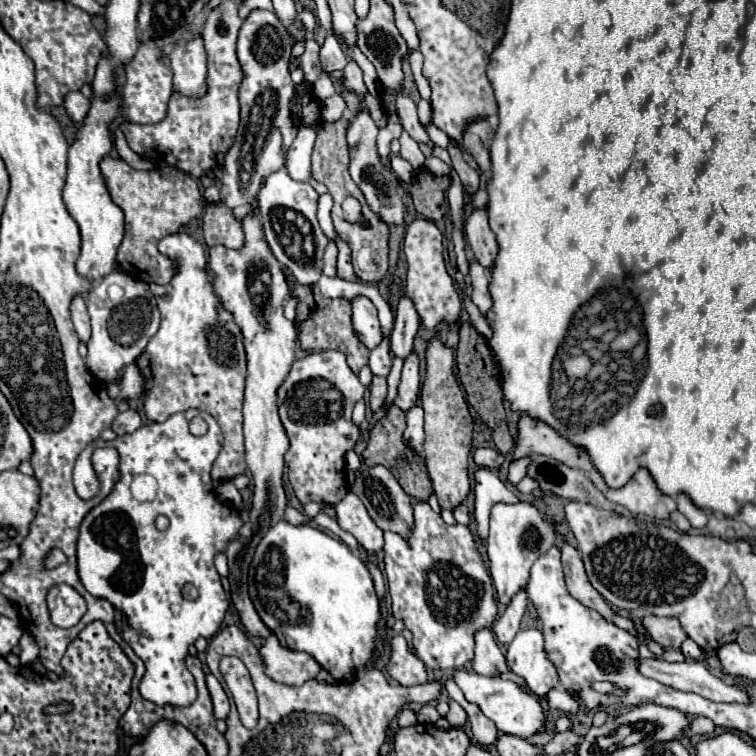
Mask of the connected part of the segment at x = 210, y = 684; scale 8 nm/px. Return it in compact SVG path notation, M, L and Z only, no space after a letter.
M207 674L207 688L209 688L211 698L213 698L215 718L227 718L227 714L229 714L229 698L227 698L223 686L219 684L219 680L213 674Z

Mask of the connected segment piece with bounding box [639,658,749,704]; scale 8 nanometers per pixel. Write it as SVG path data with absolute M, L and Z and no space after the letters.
M643 658L639 662L639 672L647 678L659 680L661 684L667 684L683 692L695 692L713 702L749 702L749 696L741 688L725 684L723 680L713 676L701 662L695 660L683 664L669 664Z

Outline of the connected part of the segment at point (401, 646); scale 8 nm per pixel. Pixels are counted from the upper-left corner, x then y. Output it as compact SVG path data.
M403 636L391 638L391 656L387 662L387 672L393 680L397 680L401 686L415 686L427 682L425 664L409 652L407 642Z

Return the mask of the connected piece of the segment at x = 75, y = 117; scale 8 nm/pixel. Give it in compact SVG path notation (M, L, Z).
M79 90L69 92L65 96L65 102L63 104L65 104L65 110L67 110L67 114L69 114L69 118L73 122L81 122L85 118L87 110L89 110L89 98L85 98Z

